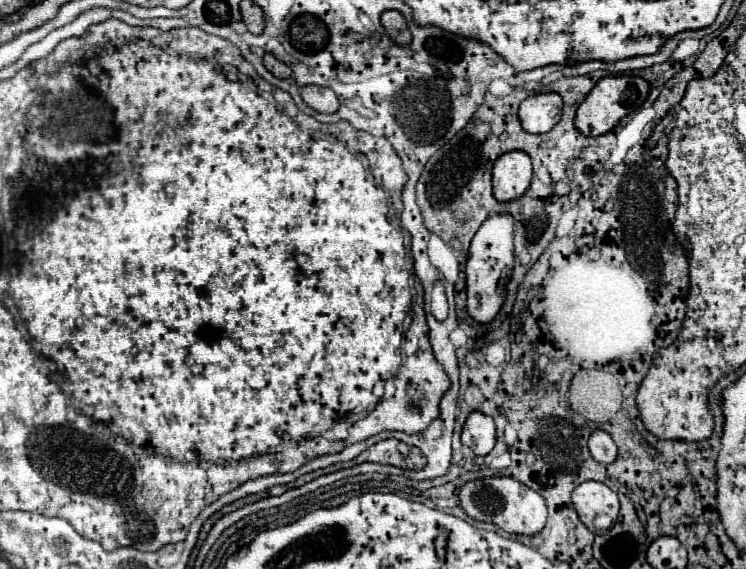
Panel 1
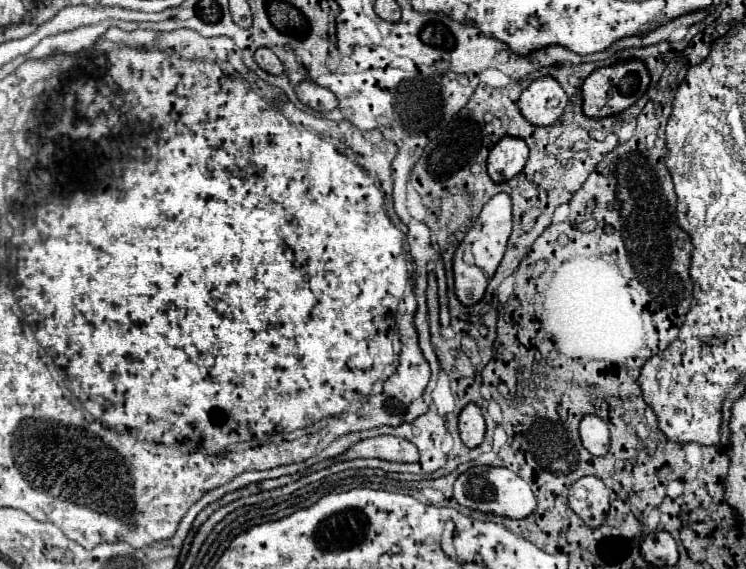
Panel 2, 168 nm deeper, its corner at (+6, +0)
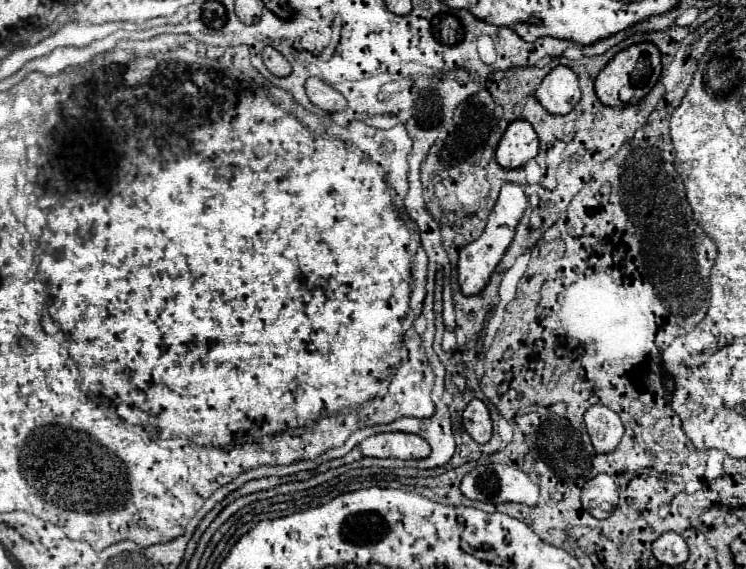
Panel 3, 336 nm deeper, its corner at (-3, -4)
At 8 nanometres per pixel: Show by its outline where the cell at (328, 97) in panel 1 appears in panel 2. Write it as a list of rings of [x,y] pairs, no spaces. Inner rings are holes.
[[[302,80],[296,86],[296,96],[300,102],[304,102],[306,106],[310,106],[312,110],[318,110],[318,112],[328,112],[338,106],[336,96],[328,88],[322,88],[312,80]]]

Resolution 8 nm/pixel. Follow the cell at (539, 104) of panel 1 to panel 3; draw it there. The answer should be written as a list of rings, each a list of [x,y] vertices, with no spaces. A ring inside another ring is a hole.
[[[567,66],[553,68],[539,84],[535,98],[553,116],[569,114],[581,100],[577,74]]]

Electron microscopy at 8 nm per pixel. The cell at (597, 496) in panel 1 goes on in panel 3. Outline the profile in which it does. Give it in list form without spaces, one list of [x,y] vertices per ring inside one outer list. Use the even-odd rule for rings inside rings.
[[[599,474],[591,478],[581,490],[583,508],[597,520],[609,518],[611,512],[617,508],[617,500],[617,486],[609,474]]]

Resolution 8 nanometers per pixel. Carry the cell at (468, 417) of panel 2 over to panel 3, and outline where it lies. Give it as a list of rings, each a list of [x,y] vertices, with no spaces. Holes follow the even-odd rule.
[[[471,400],[463,410],[463,428],[477,444],[487,444],[491,438],[491,416],[481,400]]]

